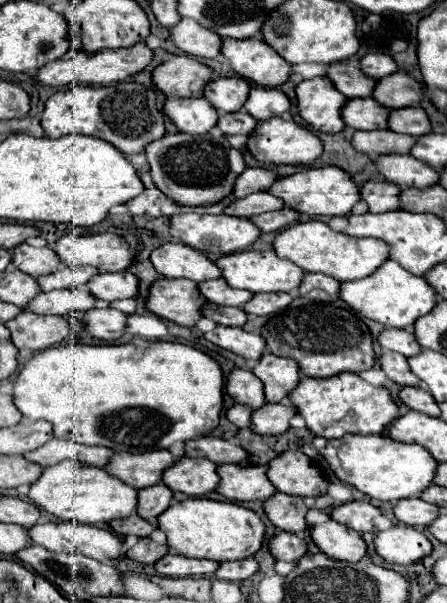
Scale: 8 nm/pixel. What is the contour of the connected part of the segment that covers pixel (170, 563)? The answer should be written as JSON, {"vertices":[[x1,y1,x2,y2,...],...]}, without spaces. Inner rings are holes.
{"vertices":[[168,553,154,567,160,575,166,575,166,577,208,577,208,575,216,573,220,563]]}

